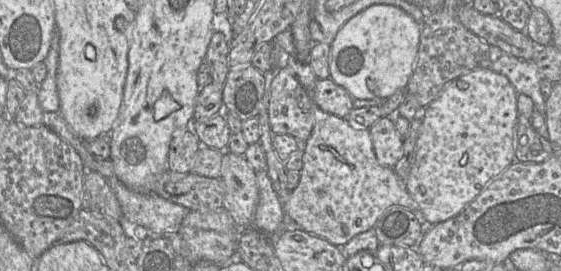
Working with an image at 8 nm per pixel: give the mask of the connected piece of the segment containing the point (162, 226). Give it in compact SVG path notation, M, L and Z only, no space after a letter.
M113 175L105 178L122 210L120 223L124 227L139 225L150 232L178 232L191 211L156 194L142 194L125 186Z

